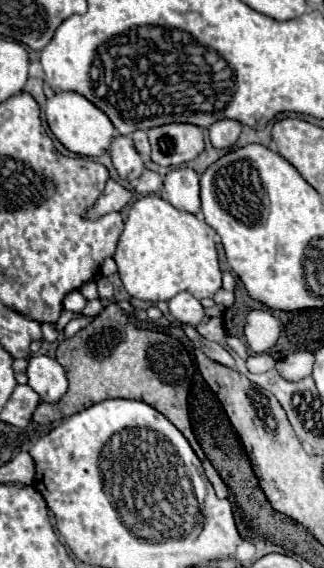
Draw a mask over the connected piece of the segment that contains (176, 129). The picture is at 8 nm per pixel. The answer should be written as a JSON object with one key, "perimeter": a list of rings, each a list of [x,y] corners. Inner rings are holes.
{"perimeter":[[[167,124],[147,130],[151,160],[159,166],[179,166],[203,152],[203,130],[191,124]]]}

